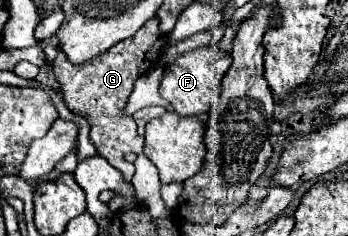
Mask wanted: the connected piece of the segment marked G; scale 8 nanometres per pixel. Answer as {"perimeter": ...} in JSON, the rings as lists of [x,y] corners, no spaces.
{"perimeter":[[[153,16],[143,24],[143,28],[135,36],[115,44],[105,54],[95,56],[85,64],[79,66],[71,64],[63,52],[59,52],[53,62],[53,72],[57,82],[61,84],[63,100],[67,108],[73,112],[87,114],[93,120],[95,126],[91,128],[91,140],[99,148],[99,154],[107,158],[107,162],[113,164],[115,168],[125,166],[123,160],[125,154],[143,152],[143,136],[137,134],[135,120],[131,116],[125,116],[123,110],[129,94],[133,92],[133,82],[161,60],[165,46],[167,46],[167,38],[159,30],[157,16]]]}

